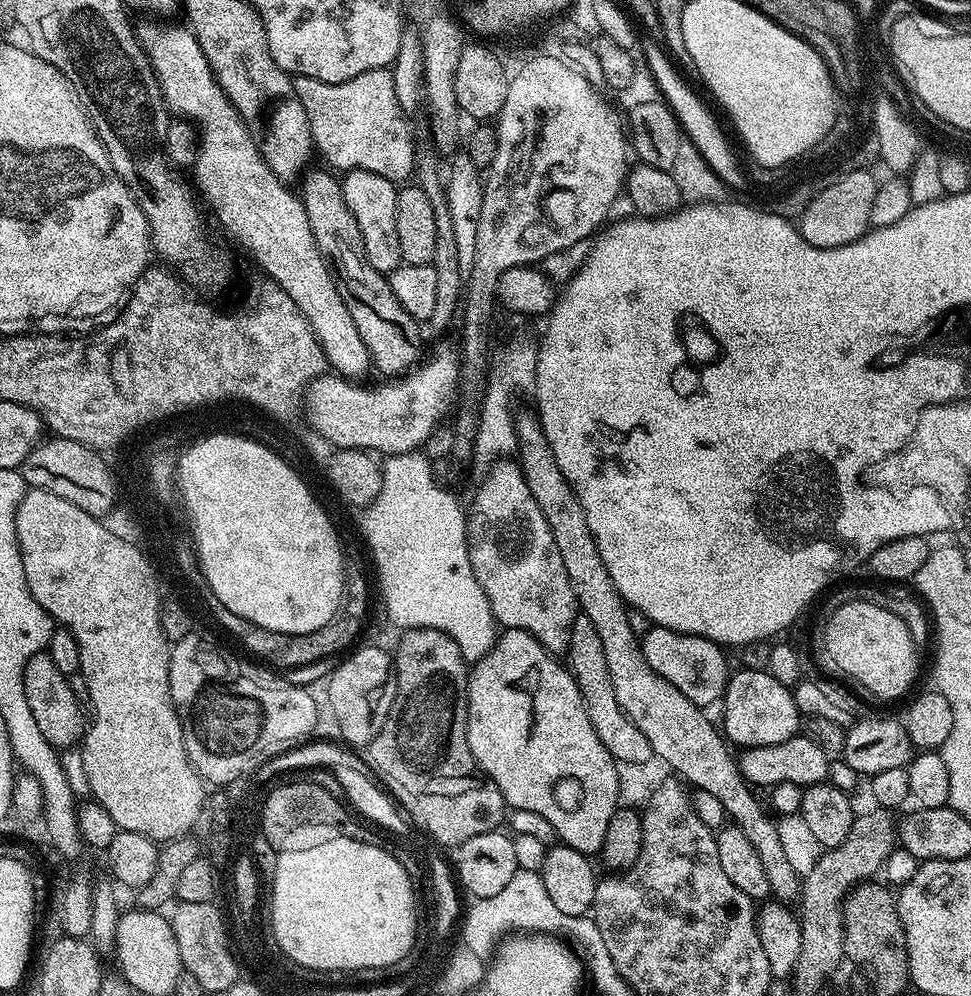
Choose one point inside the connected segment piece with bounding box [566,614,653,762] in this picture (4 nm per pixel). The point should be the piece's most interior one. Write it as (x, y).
(586, 661)

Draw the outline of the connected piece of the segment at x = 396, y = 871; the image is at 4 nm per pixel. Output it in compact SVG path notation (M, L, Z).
M337 835L332 842L325 842L324 848L311 848L311 850L298 850L294 855L285 857L278 865L276 876L276 907L271 911L271 921L278 944L284 944L287 952L292 952L295 960L304 960L304 964L316 964L319 968L348 968L355 973L360 968L388 968L391 969L399 960L411 950L415 940L417 904L416 895L412 890L410 878L406 870L399 865L395 855L376 844L367 844L367 839L351 840L345 836Z

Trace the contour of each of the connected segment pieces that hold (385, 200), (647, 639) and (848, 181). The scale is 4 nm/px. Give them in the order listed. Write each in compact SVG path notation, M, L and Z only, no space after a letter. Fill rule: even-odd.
M354 169L343 173L342 194L346 198L346 206L350 206L350 214L354 214L354 222L358 222L358 230L362 230L364 256L374 266L374 270L389 273L400 267L402 261L398 250L398 230L394 226L394 202L397 185L393 181L382 178L382 174L370 174L370 170Z
M653 626L642 637L646 662L650 662L654 674L662 674L670 686L690 698L690 702L701 706L709 706L721 699L725 688L728 687L730 667L724 657L725 649L701 636L691 636L685 632L675 632L669 628Z
M852 171L819 193L798 217L802 238L815 248L841 248L862 239L870 228L870 210L878 187L871 171Z

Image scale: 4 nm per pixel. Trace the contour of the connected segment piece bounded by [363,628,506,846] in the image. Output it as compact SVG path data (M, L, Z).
M410 628L401 636L404 637L401 638L400 645L397 646L396 652L394 651L396 697L390 706L390 714L386 718L382 730L378 730L376 737L367 744L365 752L368 753L365 754L365 761L363 760L363 763L366 765L367 771L379 781L384 791L403 809L407 819L411 821L424 836L431 838L440 846L443 846L442 844L458 846L470 838L478 838L478 834L497 831L506 820L506 805L502 794L498 790L498 786L494 786L494 782L490 777L480 769L478 762L474 758L474 754L470 750L470 742L468 741L468 673L470 668L463 654L458 650L458 646L449 636L445 635L444 632L434 631L433 628Z

